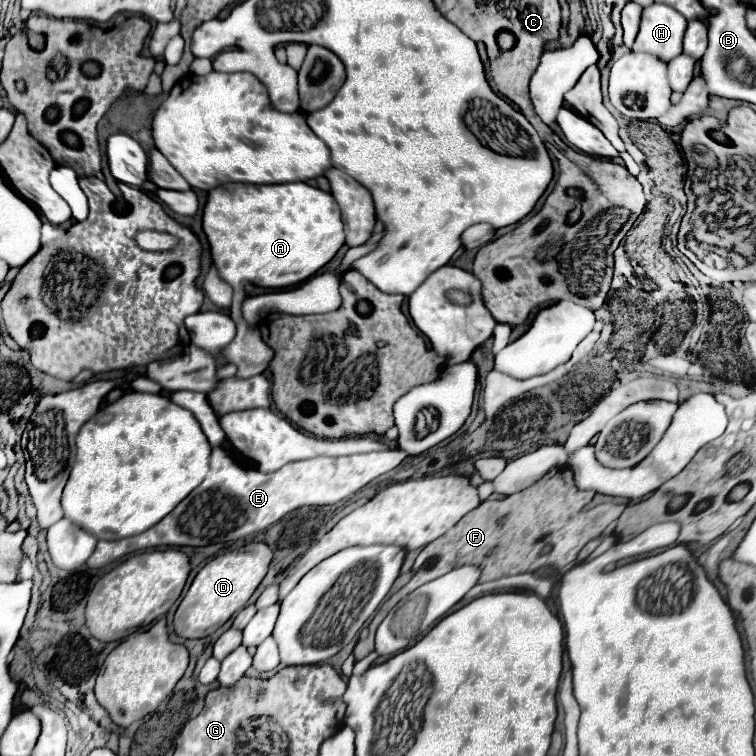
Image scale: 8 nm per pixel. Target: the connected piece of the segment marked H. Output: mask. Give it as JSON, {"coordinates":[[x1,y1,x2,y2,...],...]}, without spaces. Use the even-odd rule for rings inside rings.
{"coordinates":[[652,4,644,8,640,32,632,50,648,52,668,62,682,54,682,36,686,30,686,18,678,10,666,4]]}

